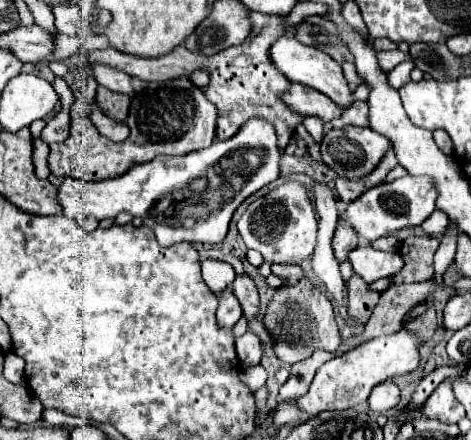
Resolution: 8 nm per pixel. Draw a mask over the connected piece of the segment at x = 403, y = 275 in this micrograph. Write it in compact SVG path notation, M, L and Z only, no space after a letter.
M410 236L400 246L400 256L404 260L404 268L400 274L390 278L392 284L412 284L412 282L426 282L434 276L432 258L436 248L440 246L438 238L430 236Z

